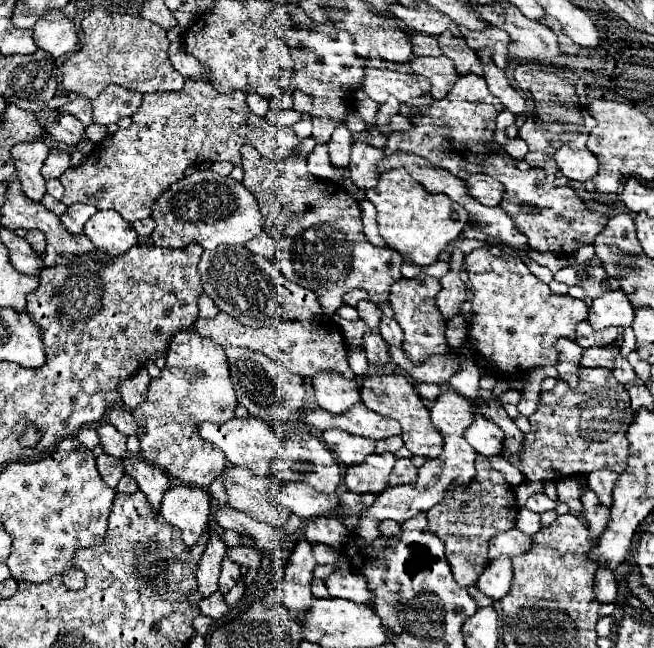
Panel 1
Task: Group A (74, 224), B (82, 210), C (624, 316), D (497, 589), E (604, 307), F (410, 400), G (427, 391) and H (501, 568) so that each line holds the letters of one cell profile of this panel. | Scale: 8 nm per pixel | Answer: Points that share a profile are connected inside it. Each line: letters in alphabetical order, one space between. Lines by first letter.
A B
C E
D H
F
G

